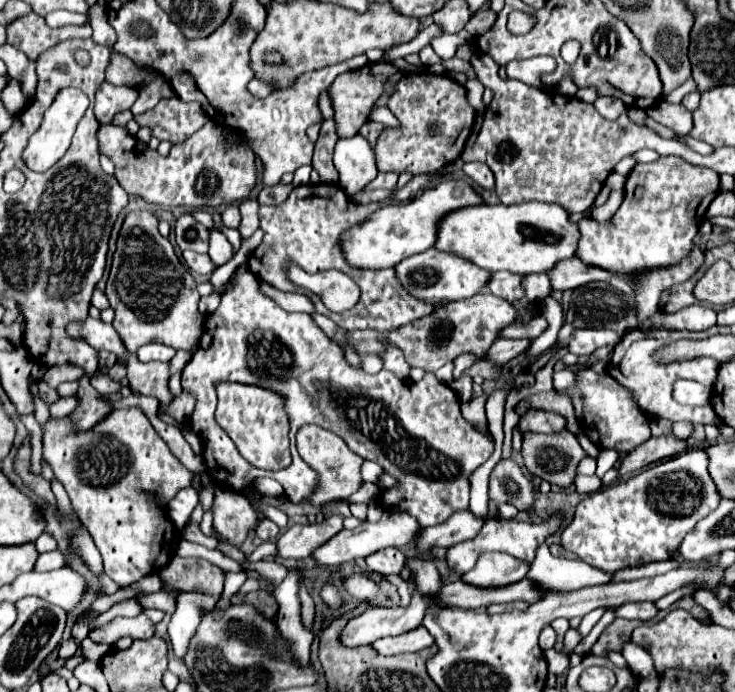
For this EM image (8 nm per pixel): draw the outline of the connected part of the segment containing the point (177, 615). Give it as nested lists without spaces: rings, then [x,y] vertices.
[[[183,593],[177,601],[177,611],[173,613],[171,617],[171,623],[169,623],[169,635],[171,635],[171,643],[173,643],[173,649],[175,649],[175,655],[179,659],[183,659],[185,655],[185,647],[189,645],[187,641],[193,637],[197,625],[199,625],[199,613],[195,611],[197,603],[211,603],[211,605],[217,605],[222,598],[222,594],[211,595],[197,595],[197,593]]]

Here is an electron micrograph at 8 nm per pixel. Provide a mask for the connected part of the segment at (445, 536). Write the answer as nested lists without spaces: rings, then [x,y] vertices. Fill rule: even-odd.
[[[489,501],[489,511],[485,517],[475,517],[469,509],[453,513],[447,521],[435,527],[425,527],[419,531],[415,545],[419,547],[417,553],[427,551],[429,547],[449,547],[457,545],[461,541],[467,541],[479,533],[483,527],[483,521],[497,517],[497,505],[495,501]]]

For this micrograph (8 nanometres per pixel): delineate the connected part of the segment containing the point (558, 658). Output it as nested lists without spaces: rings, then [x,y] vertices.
[[[554,648],[544,652],[547,661],[548,672],[556,676],[562,675],[569,668],[568,656],[557,652]]]

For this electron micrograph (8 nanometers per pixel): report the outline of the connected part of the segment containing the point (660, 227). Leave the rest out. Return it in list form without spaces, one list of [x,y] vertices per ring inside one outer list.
[[[659,157],[655,163],[637,163],[627,179],[625,201],[615,213],[615,217],[607,223],[597,223],[597,225],[591,225],[591,219],[579,221],[581,239],[579,239],[577,257],[589,265],[597,265],[607,271],[613,271],[617,277],[611,279],[611,285],[623,293],[635,295],[633,283],[629,279],[633,273],[641,273],[653,267],[677,265],[685,255],[689,255],[693,247],[693,237],[699,231],[707,207],[715,199],[717,191],[719,191],[719,173],[707,167],[689,165],[681,157]]]

